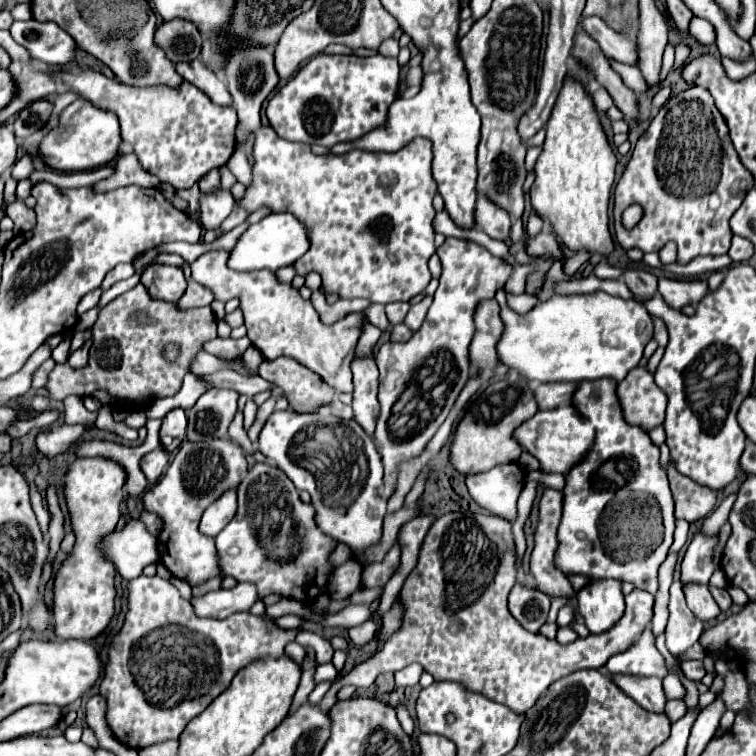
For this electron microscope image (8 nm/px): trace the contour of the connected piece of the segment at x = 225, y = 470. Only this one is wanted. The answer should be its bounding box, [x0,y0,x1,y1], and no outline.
[142,440,248,584]

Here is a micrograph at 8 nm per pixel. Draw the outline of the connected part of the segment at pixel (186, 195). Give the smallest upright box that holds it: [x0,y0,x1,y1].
[176,184,200,214]

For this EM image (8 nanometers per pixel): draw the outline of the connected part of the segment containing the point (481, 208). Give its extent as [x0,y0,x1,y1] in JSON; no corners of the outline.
[476,194,510,240]

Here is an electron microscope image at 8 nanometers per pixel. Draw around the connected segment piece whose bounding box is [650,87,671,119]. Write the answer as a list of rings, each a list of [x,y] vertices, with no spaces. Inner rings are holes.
[[[662,87],[660,89],[661,90],[659,90],[653,97],[653,100],[652,100],[653,108],[652,108],[650,119],[656,116],[660,108],[662,108],[662,106],[664,106],[664,104],[670,98],[670,94],[671,94],[670,88]]]

